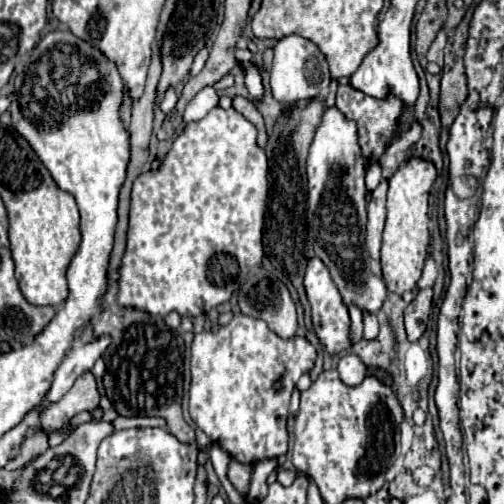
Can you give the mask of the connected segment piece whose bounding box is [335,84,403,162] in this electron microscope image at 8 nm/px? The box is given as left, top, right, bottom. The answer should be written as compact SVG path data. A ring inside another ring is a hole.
M345 84L345 86L339 86L339 90L337 90L337 102L335 102L335 106L347 118L351 118L351 120L357 122L357 128L359 128L359 144L361 144L361 150L363 150L363 156L367 158L367 162L369 162L369 156L371 154L375 154L375 158L379 158L383 154L383 150L387 148L389 140L395 136L397 118L401 114L403 104L397 98L393 98L393 96L387 96L383 100L365 96L359 90L353 90L353 88L349 88Z

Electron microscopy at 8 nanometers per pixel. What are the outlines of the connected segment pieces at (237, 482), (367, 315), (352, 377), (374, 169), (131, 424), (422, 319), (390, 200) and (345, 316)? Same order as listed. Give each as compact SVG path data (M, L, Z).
M231 460L229 468L227 468L227 478L241 494L247 494L249 482L251 482L251 466L239 464L237 460Z
M363 312L363 324L365 324L363 338L365 338L365 340L373 340L373 338L377 338L377 332L379 332L377 316L373 316L371 312Z
M351 352L341 356L337 372L347 386L359 386L363 382L363 378L367 376L367 368L361 362L361 358L357 354L351 354Z
M371 158L369 168L367 168L367 190L369 190L369 192L371 192L371 190L375 190L375 188L377 188L377 184L379 184L381 180L383 180L383 176L381 176L379 160Z
M123 416L115 418L111 424L113 424L115 430L125 430L125 428L145 428L145 426L159 426L159 428L163 428L163 426L165 426L165 422L159 420L159 418L123 418Z
M421 290L417 298L405 308L405 332L409 342L417 342L427 330L431 310L431 290Z
M409 158L391 178L387 192L387 220L383 230L383 246L381 246L381 268L383 280L389 292L403 294L417 286L421 278L421 270L427 256L429 242L429 216L427 216L427 198L429 190L435 182L435 166L423 158Z
M311 258L307 264L307 274L305 274L305 290L307 298L311 304L311 320L313 320L313 332L319 338L319 344L323 350L331 356L349 350L353 346L353 340L349 338L351 334L351 318L347 312L347 306L343 304L343 298L339 290L335 288L335 282L331 280L331 274L327 272L327 266L319 258Z

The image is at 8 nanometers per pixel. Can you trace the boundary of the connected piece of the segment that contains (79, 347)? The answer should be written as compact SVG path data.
M79 331L75 340L73 340L71 348L67 351L67 358L63 360L63 364L55 372L53 386L47 392L43 404L49 404L49 402L59 400L73 386L73 382L83 372L91 370L93 364L95 364L95 360L101 358L101 354L109 346L109 342L111 342L111 338L109 336L103 336L103 338L94 339L89 344L83 344L81 341L81 331Z

